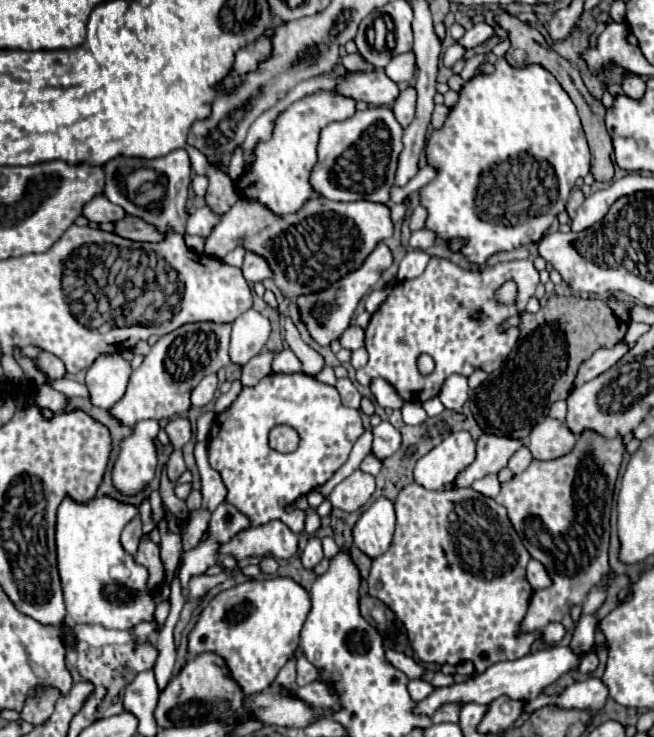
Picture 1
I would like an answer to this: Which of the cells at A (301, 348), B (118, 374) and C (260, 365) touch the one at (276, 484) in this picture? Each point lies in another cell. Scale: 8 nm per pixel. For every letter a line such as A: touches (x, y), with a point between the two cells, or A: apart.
A: touches (308, 374)
B: apart
C: touches (258, 382)

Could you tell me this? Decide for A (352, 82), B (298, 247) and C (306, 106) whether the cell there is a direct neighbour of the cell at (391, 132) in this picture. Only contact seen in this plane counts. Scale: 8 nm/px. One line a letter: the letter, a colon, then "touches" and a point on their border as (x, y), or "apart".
A: touches (379, 105)
B: touches (349, 200)
C: touches (317, 145)

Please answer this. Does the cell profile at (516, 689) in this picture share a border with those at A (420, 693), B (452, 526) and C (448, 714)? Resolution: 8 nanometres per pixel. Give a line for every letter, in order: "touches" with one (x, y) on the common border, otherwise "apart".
A: touches (427, 697)
B: touches (504, 660)
C: touches (446, 704)

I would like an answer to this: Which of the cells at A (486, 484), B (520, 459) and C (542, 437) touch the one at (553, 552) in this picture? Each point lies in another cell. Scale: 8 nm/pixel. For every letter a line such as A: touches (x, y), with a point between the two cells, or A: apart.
A: touches (499, 491)
B: touches (525, 469)
C: touches (557, 457)

